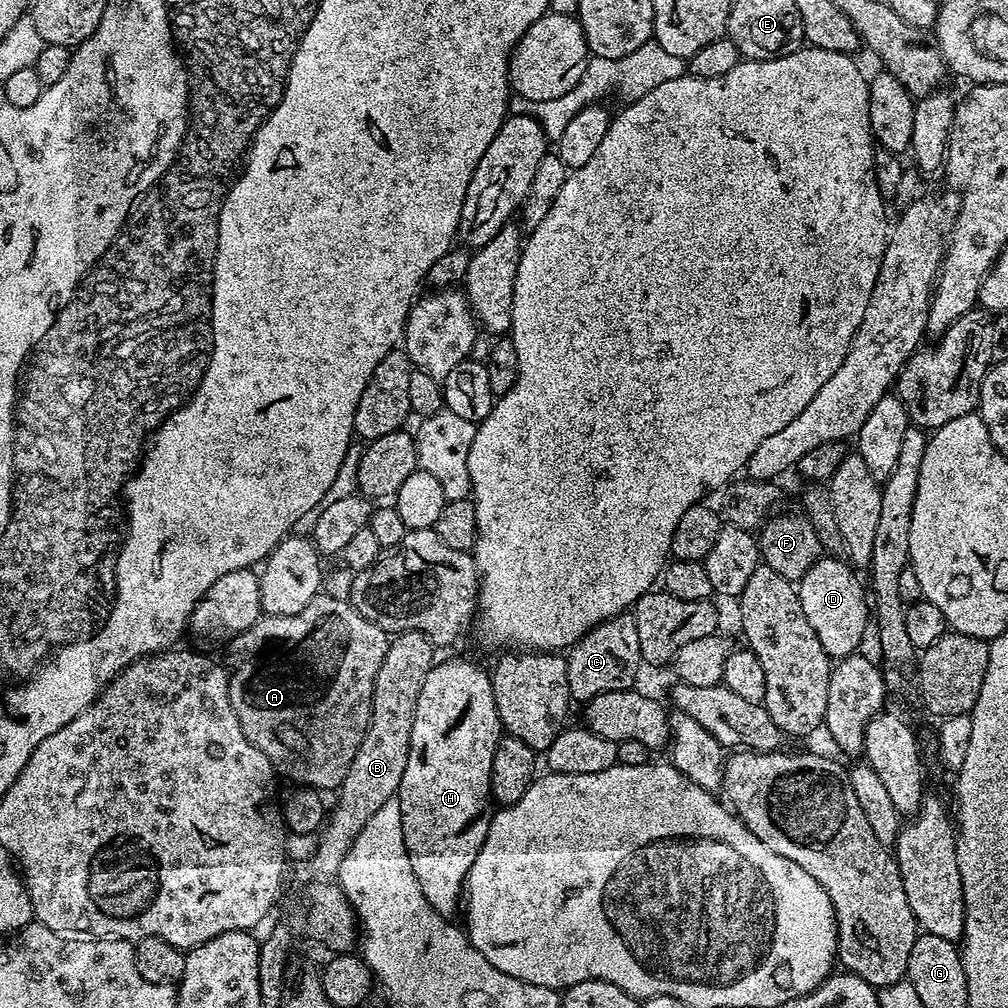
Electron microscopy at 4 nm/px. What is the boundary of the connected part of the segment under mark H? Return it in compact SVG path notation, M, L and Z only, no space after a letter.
M472 660L433 663L430 674L426 674L426 682L422 682L422 694L418 694L414 730L410 730L406 774L402 774L395 799L400 801L402 834L406 838L410 866L414 866L414 878L418 878L422 894L426 894L426 902L430 902L430 906L434 906L434 910L445 918L455 917L456 907L459 904L461 907L468 871L474 866L482 842L486 842L486 834L490 830L494 815L490 778L494 750L501 735L491 675L483 672Z

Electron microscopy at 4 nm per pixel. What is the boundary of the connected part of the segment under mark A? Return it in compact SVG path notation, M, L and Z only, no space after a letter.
M321 594L315 596L298 614L286 614L285 616L265 616L254 622L242 634L238 634L227 645L228 660L228 689L230 690L230 706L234 706L234 714L242 726L242 734L252 741L266 758L270 758L272 767L276 769L281 777L289 776L300 786L307 786L317 790L324 788L339 789L340 784L346 778L346 770L350 770L350 762L354 762L354 754L358 754L358 746L362 746L362 738L368 729L370 714L372 713L372 695L374 694L374 682L378 678L378 668L382 666L382 658L386 658L388 649L389 633L383 632L374 622L370 622L358 610L353 608L347 599L339 600L336 596Z

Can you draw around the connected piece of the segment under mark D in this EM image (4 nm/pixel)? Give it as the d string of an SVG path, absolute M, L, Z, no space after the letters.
M828 554L816 560L798 581L802 610L810 626L814 626L814 634L818 634L818 642L822 642L829 658L853 655L864 640L864 631L870 628L870 600L865 585L864 588L860 585L855 574L851 563Z

